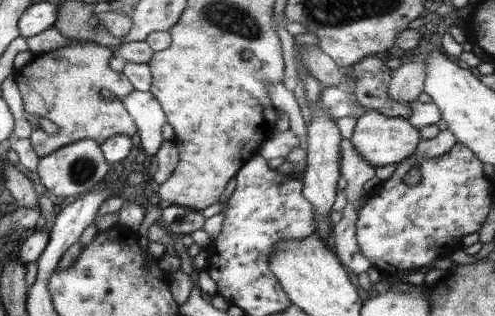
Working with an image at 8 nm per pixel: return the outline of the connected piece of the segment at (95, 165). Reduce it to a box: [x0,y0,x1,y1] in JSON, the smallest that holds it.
[36,139,110,198]

